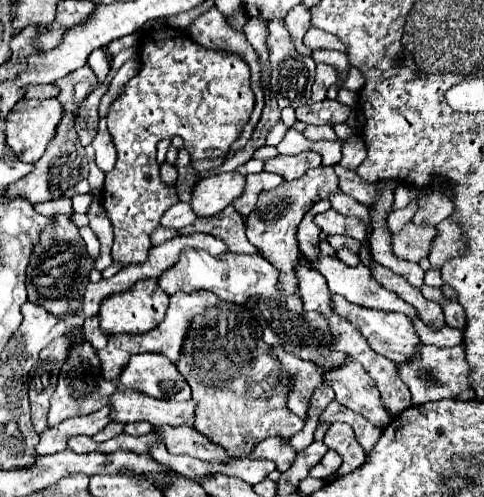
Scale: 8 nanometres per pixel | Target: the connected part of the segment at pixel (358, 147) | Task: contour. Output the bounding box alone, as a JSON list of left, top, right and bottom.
[341,135,365,169]

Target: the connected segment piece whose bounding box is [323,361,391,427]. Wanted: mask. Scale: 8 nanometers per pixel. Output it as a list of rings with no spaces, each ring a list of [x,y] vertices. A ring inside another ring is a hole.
[[[349,361],[339,369],[323,373],[323,383],[335,391],[337,403],[363,413],[363,417],[373,425],[385,427],[389,423],[391,417],[381,405],[377,385],[373,385],[373,379],[361,365],[357,365],[357,361]]]

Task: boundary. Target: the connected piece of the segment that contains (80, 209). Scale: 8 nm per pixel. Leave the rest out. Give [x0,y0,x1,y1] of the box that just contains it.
[72,194,92,213]

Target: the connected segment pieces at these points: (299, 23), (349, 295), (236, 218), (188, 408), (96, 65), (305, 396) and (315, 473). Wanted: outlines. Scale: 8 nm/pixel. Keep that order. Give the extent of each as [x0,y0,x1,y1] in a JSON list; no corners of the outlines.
[[283,5,311,55],[311,255,417,317],[179,205,259,254],[109,391,195,429],[89,49,109,85],[275,349,321,419],[311,451,341,479]]

